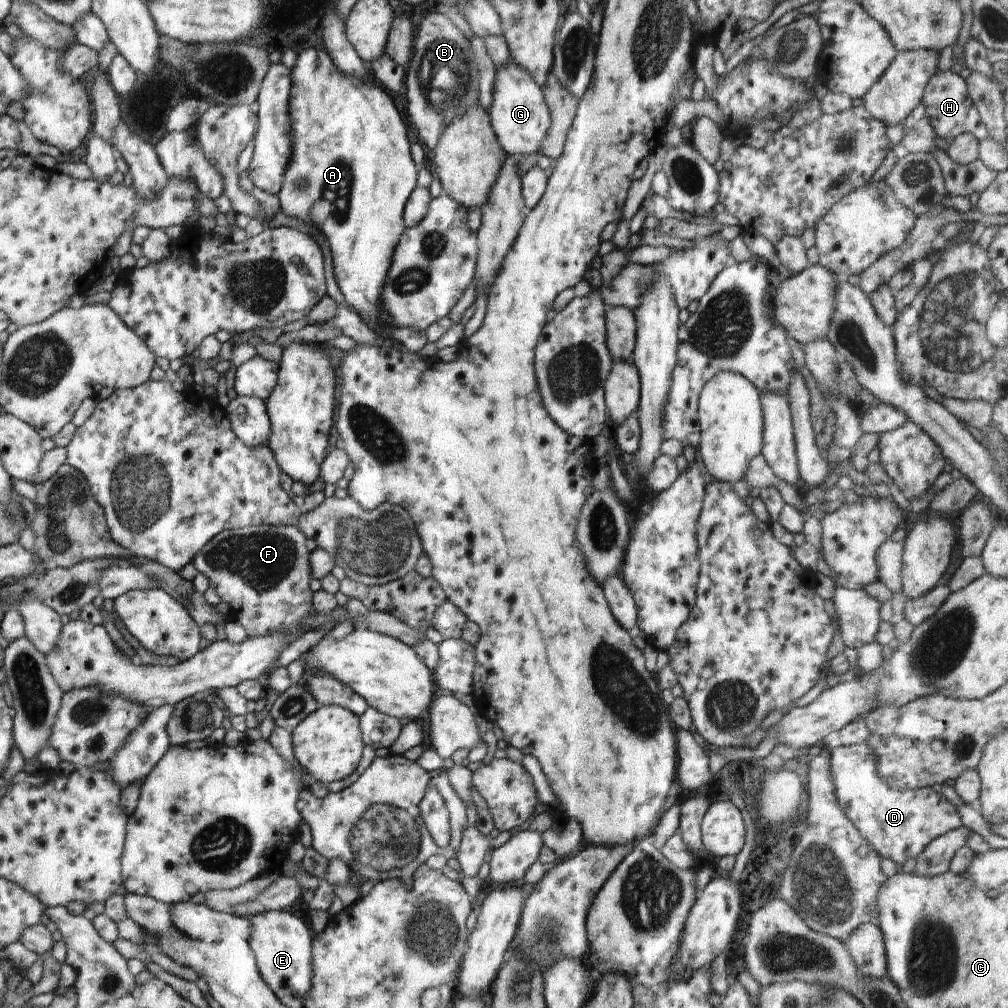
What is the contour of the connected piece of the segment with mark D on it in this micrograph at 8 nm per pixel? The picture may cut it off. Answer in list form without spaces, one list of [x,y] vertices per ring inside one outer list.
[[[867,742],[854,746],[840,745],[830,750],[830,774],[832,774],[832,782],[834,782],[836,804],[840,806],[842,812],[846,814],[846,818],[854,824],[854,828],[868,840],[868,844],[880,854],[881,858],[890,858],[896,864],[904,864],[908,858],[916,859],[918,854],[935,838],[962,826],[960,814],[956,807],[948,802],[944,793],[938,793],[931,787],[894,790],[888,786],[886,780],[882,780],[878,776],[876,764],[878,764],[878,758]]]

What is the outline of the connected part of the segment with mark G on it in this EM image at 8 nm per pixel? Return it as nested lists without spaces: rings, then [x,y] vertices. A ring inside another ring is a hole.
[[[513,61],[496,70],[491,103],[492,106],[487,111],[490,115],[490,124],[506,154],[526,156],[539,152],[540,144],[550,128],[550,111],[541,87],[534,82],[529,72]]]

